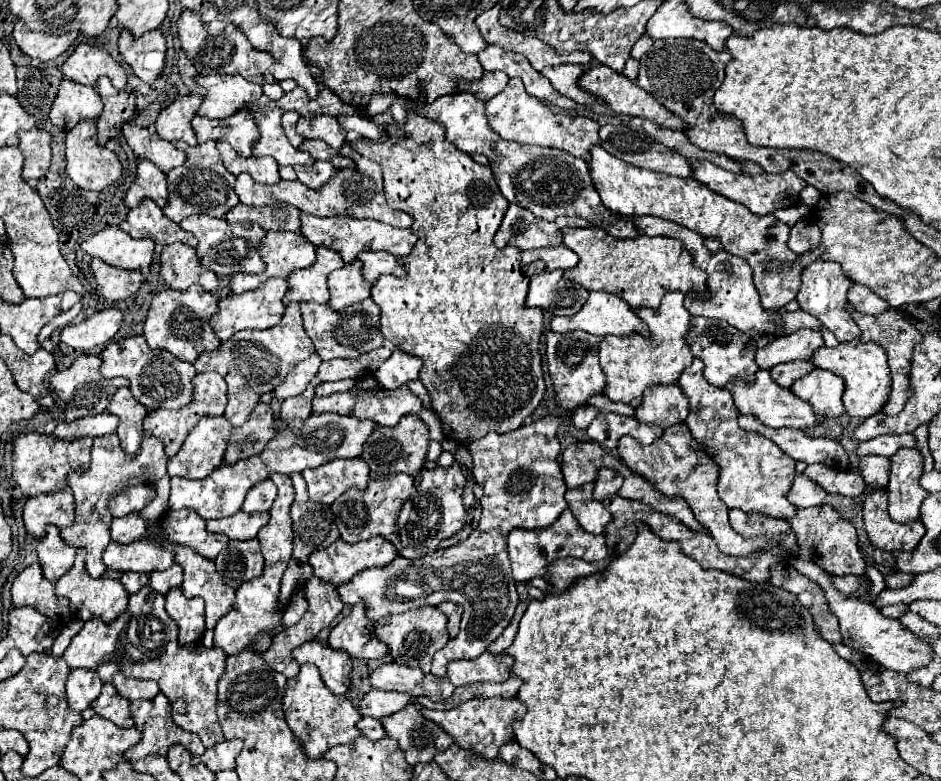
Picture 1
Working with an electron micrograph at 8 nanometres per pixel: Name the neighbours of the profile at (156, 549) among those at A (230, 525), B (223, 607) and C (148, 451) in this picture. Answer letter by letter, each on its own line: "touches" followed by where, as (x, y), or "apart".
A: apart
B: touches (173, 555)
C: touches (102, 556)

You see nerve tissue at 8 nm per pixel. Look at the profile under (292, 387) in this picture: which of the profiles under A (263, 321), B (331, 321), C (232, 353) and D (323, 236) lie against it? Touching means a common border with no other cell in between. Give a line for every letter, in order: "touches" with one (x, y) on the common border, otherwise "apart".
A: apart
B: touches (319, 356)
C: touches (291, 371)
D: apart

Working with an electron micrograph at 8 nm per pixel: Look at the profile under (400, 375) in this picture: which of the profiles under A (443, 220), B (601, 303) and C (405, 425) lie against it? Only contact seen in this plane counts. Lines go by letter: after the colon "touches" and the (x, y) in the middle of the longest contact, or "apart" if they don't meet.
A: touches (414, 355)
B: apart
C: apart

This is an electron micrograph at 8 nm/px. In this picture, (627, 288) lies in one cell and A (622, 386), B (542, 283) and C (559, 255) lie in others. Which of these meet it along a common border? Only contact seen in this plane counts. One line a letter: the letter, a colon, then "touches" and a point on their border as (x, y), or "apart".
A: touches (662, 298)
B: touches (575, 282)
C: touches (575, 254)

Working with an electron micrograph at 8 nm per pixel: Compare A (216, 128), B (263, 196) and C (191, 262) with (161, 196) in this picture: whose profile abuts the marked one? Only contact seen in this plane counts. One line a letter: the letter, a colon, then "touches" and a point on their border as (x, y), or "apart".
A: apart
B: apart
C: apart

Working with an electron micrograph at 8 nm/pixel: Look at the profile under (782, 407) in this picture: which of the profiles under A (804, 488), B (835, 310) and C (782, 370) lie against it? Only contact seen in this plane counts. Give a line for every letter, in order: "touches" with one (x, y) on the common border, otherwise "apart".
A: apart
B: apart
C: touches (777, 382)

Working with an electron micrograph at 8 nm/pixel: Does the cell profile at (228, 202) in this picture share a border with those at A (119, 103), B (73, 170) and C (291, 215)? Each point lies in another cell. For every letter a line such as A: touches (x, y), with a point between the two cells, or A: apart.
A: apart
B: apart
C: touches (231, 208)

